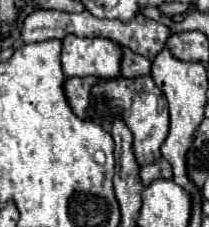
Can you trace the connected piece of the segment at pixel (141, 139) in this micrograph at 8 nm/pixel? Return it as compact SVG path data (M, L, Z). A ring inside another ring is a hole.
M150 74L138 76L138 78L122 78L122 76L118 76L118 78L100 78L92 86L90 94L92 94L90 96L92 106L88 110L88 118L100 120L98 110L94 110L96 104L104 104L110 118L120 116L126 122L126 126L130 128L132 136L134 136L132 148L134 148L134 156L136 156L138 166L152 164L152 162L158 162L162 158L160 146L168 136L168 102L166 102L162 90L154 84Z

